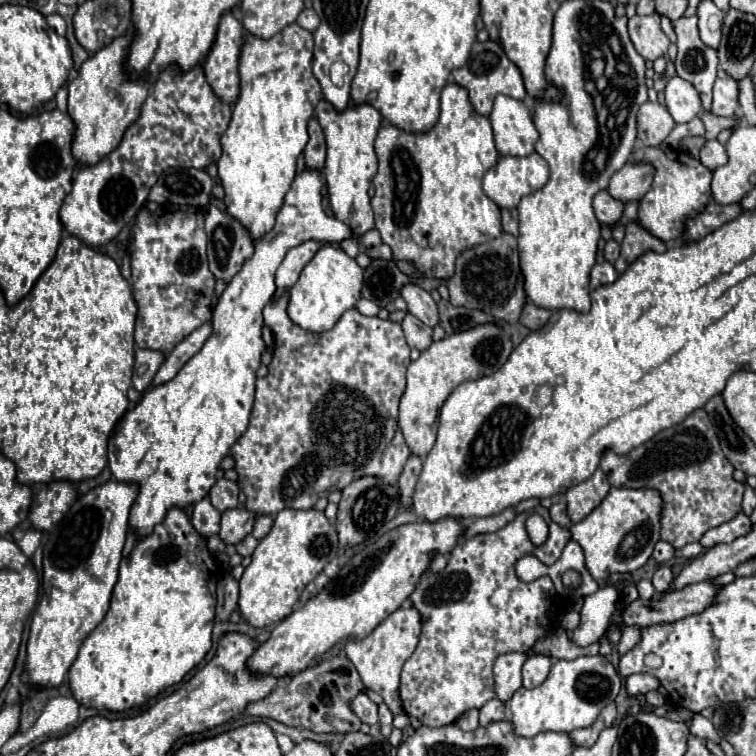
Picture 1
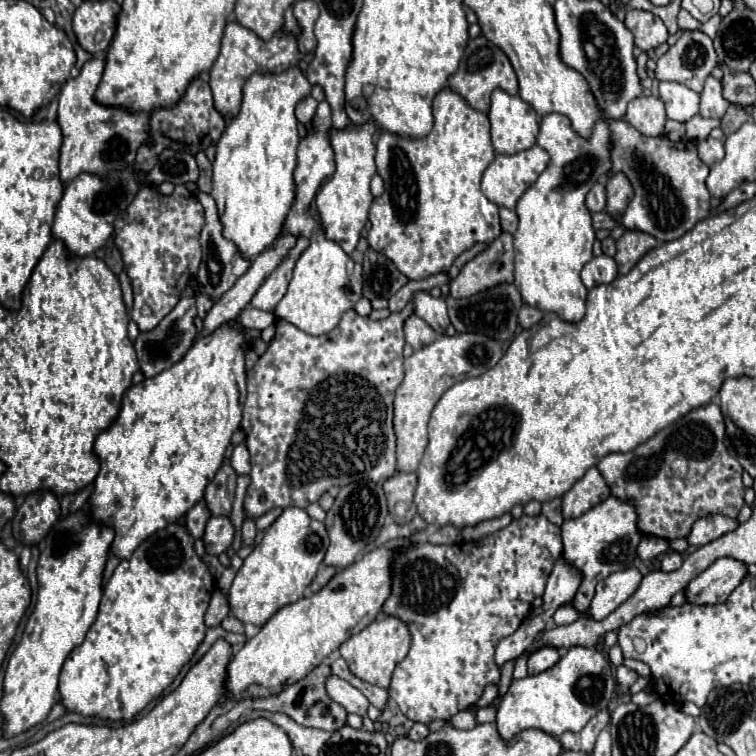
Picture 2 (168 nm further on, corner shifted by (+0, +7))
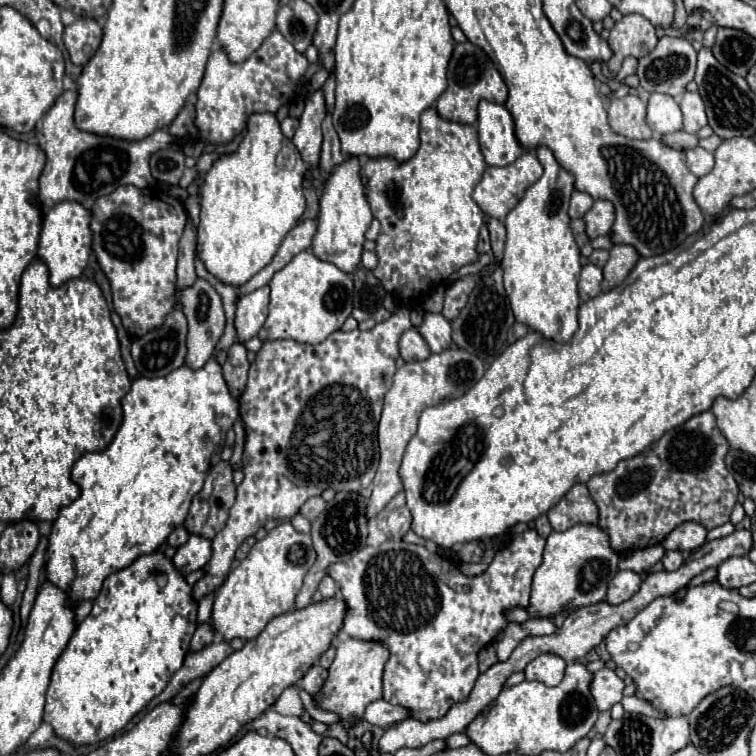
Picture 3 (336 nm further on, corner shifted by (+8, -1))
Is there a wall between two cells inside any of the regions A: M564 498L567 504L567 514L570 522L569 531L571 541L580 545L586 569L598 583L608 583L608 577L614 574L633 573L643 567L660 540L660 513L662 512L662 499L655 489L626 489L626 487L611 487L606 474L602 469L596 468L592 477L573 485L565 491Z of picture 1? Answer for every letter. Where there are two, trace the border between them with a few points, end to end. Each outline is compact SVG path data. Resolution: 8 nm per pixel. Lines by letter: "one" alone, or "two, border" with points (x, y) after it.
A: two, border (611, 487), (602, 500), (589, 513), (577, 522), (572, 523)

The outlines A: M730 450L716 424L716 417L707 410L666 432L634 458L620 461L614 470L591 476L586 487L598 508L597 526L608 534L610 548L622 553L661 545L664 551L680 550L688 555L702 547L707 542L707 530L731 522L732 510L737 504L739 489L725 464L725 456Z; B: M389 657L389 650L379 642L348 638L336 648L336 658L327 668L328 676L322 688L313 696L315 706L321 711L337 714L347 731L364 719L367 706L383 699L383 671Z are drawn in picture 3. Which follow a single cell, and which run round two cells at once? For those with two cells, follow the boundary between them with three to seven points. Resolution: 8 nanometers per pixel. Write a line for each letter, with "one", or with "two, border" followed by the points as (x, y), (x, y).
A: two, border (707, 529), (696, 521), (684, 521), (661, 544)
B: one

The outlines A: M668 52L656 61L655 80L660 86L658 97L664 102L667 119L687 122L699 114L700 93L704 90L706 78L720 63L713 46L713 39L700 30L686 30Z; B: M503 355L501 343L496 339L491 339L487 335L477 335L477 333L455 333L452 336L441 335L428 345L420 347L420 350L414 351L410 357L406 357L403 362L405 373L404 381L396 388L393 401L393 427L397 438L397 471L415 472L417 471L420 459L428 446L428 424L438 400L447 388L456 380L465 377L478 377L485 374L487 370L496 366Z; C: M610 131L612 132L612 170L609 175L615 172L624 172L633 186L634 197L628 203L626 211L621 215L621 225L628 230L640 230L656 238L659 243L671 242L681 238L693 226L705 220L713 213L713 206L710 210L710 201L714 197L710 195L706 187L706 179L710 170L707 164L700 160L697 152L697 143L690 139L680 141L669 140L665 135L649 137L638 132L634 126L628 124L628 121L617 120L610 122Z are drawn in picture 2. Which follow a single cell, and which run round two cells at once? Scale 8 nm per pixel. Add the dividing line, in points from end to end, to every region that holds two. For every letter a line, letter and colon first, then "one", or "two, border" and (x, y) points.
A: two, border (657, 82), (659, 80), (679, 81), (687, 85), (698, 95)
B: one
C: one

